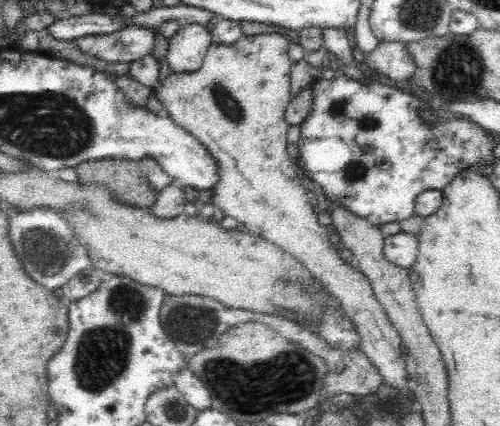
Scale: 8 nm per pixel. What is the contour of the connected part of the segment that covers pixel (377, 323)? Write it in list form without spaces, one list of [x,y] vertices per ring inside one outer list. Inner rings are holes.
[[[279,32],[257,34],[238,38],[232,45],[211,42],[205,53],[203,64],[194,73],[174,73],[162,86],[153,87],[164,111],[174,118],[179,127],[196,139],[216,164],[217,180],[213,183],[210,204],[218,207],[226,217],[242,223],[250,235],[261,236],[293,255],[296,261],[308,271],[335,299],[348,319],[354,322],[362,341],[360,350],[378,368],[384,382],[389,386],[412,394],[412,383],[405,370],[404,352],[398,332],[393,328],[382,306],[378,303],[366,275],[356,267],[350,267],[338,254],[329,229],[318,222],[316,208],[311,205],[311,195],[306,191],[296,169],[296,163],[287,152],[288,122],[283,118],[288,105],[290,83],[290,60],[288,45],[290,39]]]

